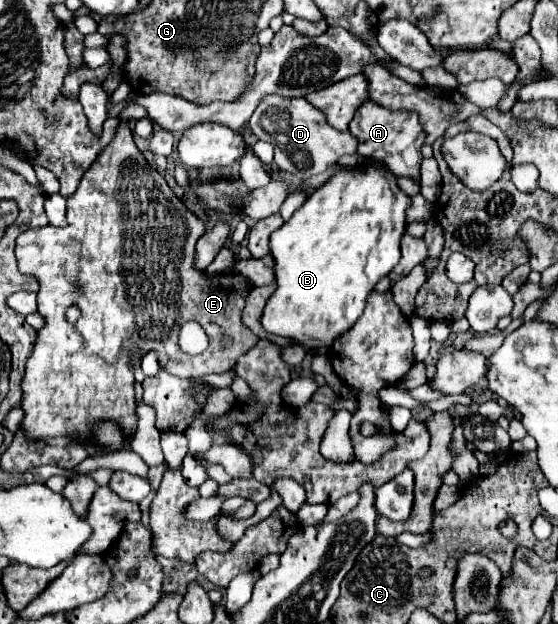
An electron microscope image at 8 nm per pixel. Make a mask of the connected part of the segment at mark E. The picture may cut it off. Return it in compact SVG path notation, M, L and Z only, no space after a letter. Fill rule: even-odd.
M120 119L118 127L116 127L116 133L114 133L114 139L98 153L94 165L84 173L82 181L78 183L78 189L68 197L68 211L66 211L66 219L68 219L68 225L58 229L58 227L52 227L52 225L46 225L42 229L30 229L30 233L22 233L16 241L16 259L18 259L18 267L20 271L26 275L26 277L34 277L40 285L40 291L38 291L38 313L44 317L44 327L38 331L38 337L36 337L36 343L34 343L34 351L28 359L28 365L26 365L26 373L22 377L22 391L24 391L24 399L22 399L22 409L26 413L24 421L22 421L22 429L28 437L34 437L34 439L42 439L42 437L60 437L60 435L82 435L86 437L86 447L90 451L90 455L96 455L96 453L102 453L90 439L88 439L88 431L90 427L100 421L100 419L110 419L110 421L116 421L122 425L122 429L126 433L132 433L134 425L136 425L136 399L134 399L134 375L132 375L132 369L130 369L130 363L132 363L132 351L134 353L148 353L148 351L156 351L158 353L158 363L160 367L164 367L168 373L176 375L176 377L202 377L202 375L208 375L208 373L226 373L234 367L236 359L246 353L250 347L254 347L258 343L258 337L254 337L254 333L250 333L250 329L242 327L242 305L244 305L244 299L246 299L246 293L250 293L250 283L244 281L244 277L238 277L234 273L228 273L228 275L214 275L214 277L208 277L204 275L202 271L196 271L194 265L192 265L192 259L194 259L194 245L196 241L204 235L206 227L204 227L204 221L200 221L178 197L176 193L168 187L166 179L154 169L148 165L148 161L144 159L144 155L138 151L138 147L134 145L134 139L132 139L132 131L130 131L130 121L128 119ZM232 283L240 283L240 289L234 289ZM70 307L76 307L80 311L80 317L76 323L68 323L66 321L66 311ZM186 321L198 321L202 325L202 329L206 331L208 339L210 339L210 345L204 353L200 355L186 355L182 353L182 349L178 347L178 331L180 327L186 323ZM222 333L230 333L230 337L234 337L234 345L230 349L222 349L220 341L222 341Z

